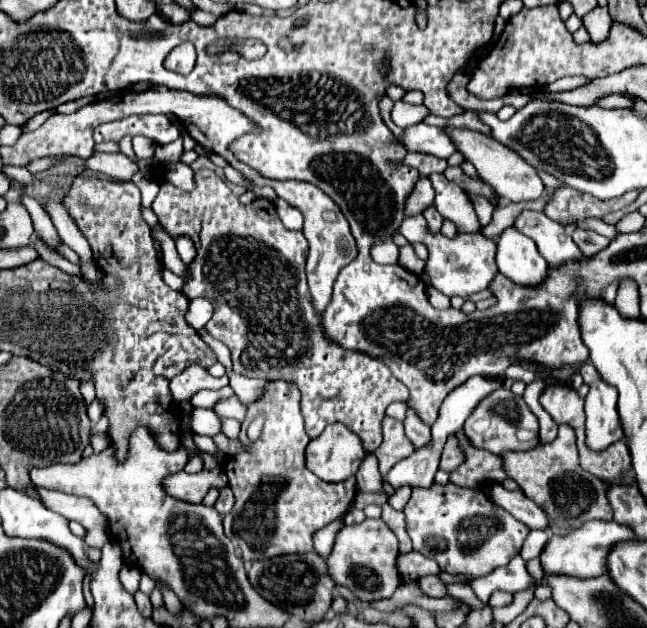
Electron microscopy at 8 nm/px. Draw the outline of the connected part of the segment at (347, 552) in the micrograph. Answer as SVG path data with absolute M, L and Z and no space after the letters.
M365 519L361 525L345 525L335 539L333 551L327 557L327 571L335 583L347 587L357 599L375 601L375 597L391 597L401 579L395 567L397 537L381 519Z

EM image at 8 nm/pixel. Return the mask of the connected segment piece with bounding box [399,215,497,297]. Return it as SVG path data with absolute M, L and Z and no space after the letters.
M413 215L407 217L399 233L409 241L409 243L423 243L429 251L429 257L425 261L423 273L429 277L429 285L439 289L441 293L453 297L469 297L473 293L479 293L489 287L491 279L497 275L497 265L495 265L495 241L485 239L481 233L457 233L457 237L449 239L441 233L431 233L425 217L423 215Z

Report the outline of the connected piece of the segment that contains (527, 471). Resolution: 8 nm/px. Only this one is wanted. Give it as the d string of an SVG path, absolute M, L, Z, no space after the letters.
M559 425L559 435L553 443L529 451L505 451L501 459L505 459L505 473L509 479L517 481L521 491L549 515L549 529L553 535L567 535L591 519L613 519L613 509L607 499L609 483L579 467L573 427Z

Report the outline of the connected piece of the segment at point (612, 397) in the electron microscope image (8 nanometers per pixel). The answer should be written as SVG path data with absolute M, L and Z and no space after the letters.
M591 363L583 365L579 373L583 381L591 385L591 391L585 397L587 447L593 451L603 451L611 443L625 437L621 433L621 421L617 413L617 389L603 383Z

